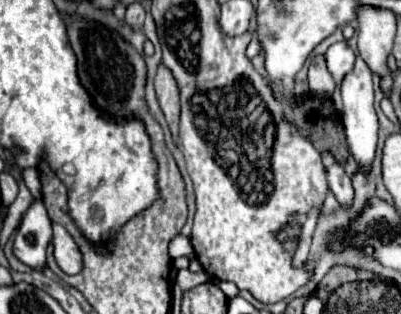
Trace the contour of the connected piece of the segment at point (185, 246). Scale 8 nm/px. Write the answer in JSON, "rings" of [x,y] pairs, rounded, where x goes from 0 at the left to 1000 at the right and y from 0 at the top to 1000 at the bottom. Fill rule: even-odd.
{"rings":[[[441,745],[441,752],[426,764],[426,777],[421,777],[421,809],[426,809],[431,828],[436,828],[436,822],[451,822],[451,815],[461,815],[461,822],[486,822],[486,796],[481,796],[471,758],[456,752],[456,745]]]}

